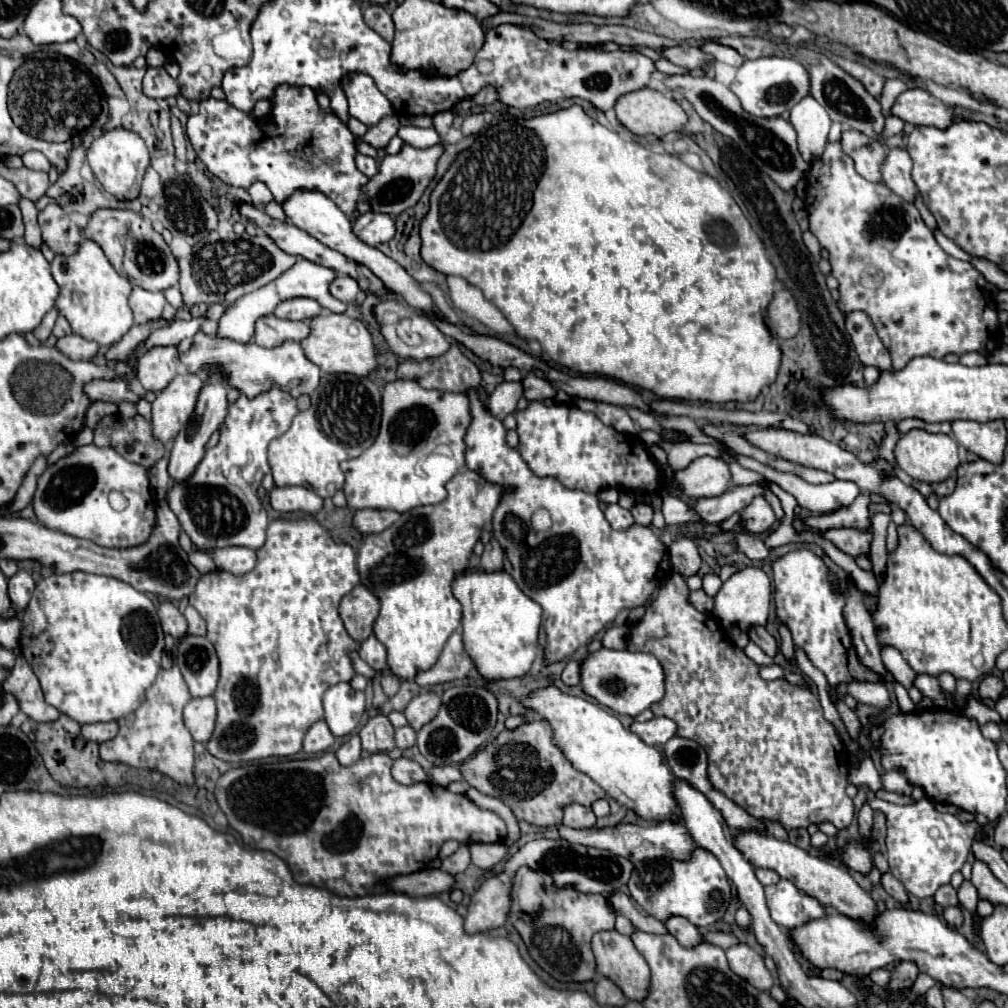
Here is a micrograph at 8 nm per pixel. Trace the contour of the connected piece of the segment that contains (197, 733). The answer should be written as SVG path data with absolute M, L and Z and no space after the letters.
M213 696L191 698L185 704L183 718L193 740L207 742L215 728L215 698Z

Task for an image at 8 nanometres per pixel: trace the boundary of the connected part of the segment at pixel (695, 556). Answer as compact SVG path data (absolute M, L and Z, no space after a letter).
M685 536L677 538L667 548L667 554L669 554L669 562L671 562L673 572L679 572L685 578L697 574L697 570L701 568L701 556L697 552L697 546L693 540L689 540Z

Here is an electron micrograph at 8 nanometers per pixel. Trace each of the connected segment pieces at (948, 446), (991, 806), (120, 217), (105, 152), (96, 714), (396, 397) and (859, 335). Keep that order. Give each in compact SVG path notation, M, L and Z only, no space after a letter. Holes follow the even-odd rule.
M909 430L903 434L895 446L895 460L897 464L913 478L929 484L943 482L951 476L953 470L959 466L959 450L957 442L947 434L931 434L927 430Z
M929 708L889 716L883 724L881 764L885 770L901 770L909 784L921 786L931 800L985 814L991 822L1005 812L1007 772L997 758L997 744L987 740L977 720L965 714Z
M99 208L91 214L89 224L83 230L85 238L95 240L113 268L121 274L127 274L131 284L145 290L165 290L179 282L179 266L163 236L153 230L151 222L133 210L111 210ZM107 236L107 238L105 238ZM125 248L125 252L123 252ZM125 254L125 256L123 256Z
M113 128L103 132L87 150L87 162L103 188L119 200L133 200L141 192L145 168L149 166L149 150L137 132L127 128Z
M71 572L49 574L37 584L29 606L23 610L19 648L39 678L47 704L79 724L95 724L119 720L139 708L145 700L145 690L161 670L165 642L157 610L147 594L111 576Z
M395 380L385 384L383 390L383 416L381 430L375 442L357 458L343 460L341 470L345 472L345 496L353 510L375 508L395 510L399 514L409 512L417 506L439 504L445 500L445 484L461 470L465 470L465 442L463 436L471 424L469 398L467 394L425 390L415 380Z
M865 312L845 314L845 328L851 334L851 342L859 360L865 366L877 366L879 370L891 370L891 358L883 346L871 318Z

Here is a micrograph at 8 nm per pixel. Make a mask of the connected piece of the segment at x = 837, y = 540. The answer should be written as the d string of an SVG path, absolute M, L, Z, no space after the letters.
M833 528L825 532L825 538L829 538L845 554L851 554L855 558L869 552L873 536L871 532L859 532L857 528Z

